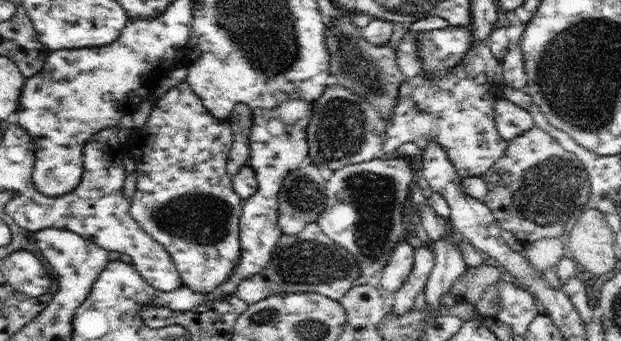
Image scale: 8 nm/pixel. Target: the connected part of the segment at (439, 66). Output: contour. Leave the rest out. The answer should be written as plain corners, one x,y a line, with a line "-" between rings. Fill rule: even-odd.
447,25
442,29
417,32
420,43
418,55
427,79
443,78
472,46
473,31
467,27

